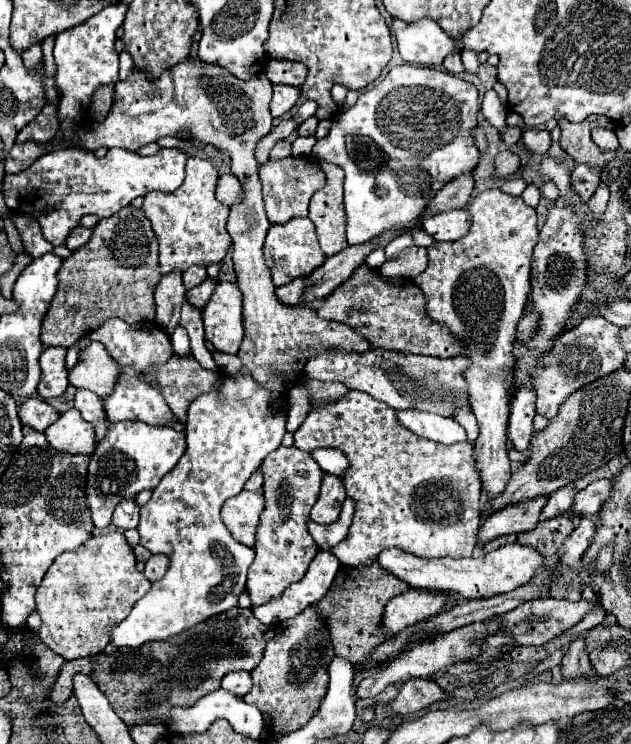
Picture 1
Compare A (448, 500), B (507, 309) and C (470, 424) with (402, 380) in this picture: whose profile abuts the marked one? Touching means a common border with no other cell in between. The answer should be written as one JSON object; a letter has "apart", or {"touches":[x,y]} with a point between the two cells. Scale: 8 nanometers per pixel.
{"A":{"touches":[373,398]},"B":{"touches":[464,378]},"C":{"touches":[459,407]}}

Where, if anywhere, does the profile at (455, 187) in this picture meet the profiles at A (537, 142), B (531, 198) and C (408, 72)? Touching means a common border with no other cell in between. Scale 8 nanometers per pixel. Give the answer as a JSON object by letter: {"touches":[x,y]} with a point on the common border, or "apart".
{"A":"apart","B":"apart","C":{"touches":[446,183]}}

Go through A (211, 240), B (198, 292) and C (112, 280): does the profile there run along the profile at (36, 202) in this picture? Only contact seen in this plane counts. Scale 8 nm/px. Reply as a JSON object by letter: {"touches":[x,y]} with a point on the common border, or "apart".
{"A":{"touches":[173,190]},"B":"apart","C":{"touches":[115,213]}}

